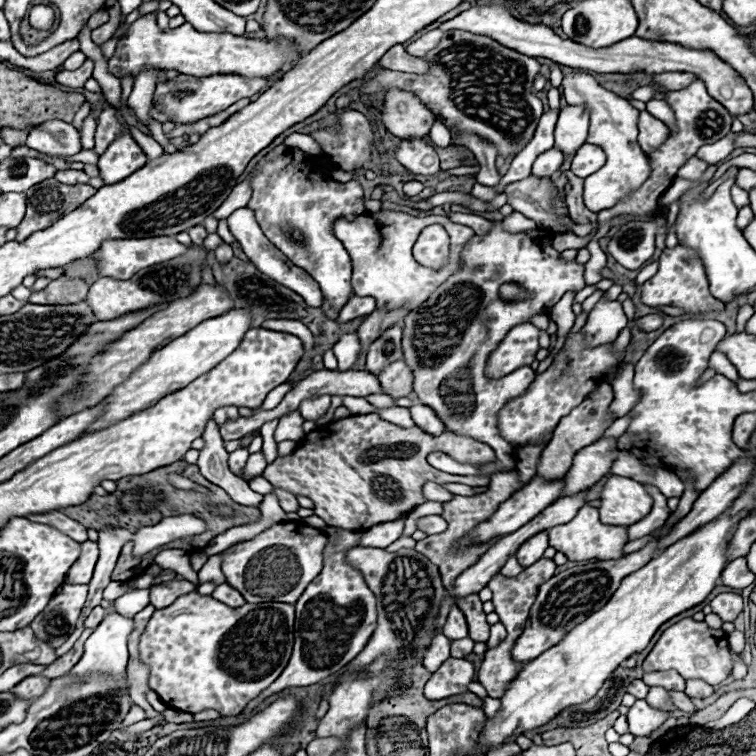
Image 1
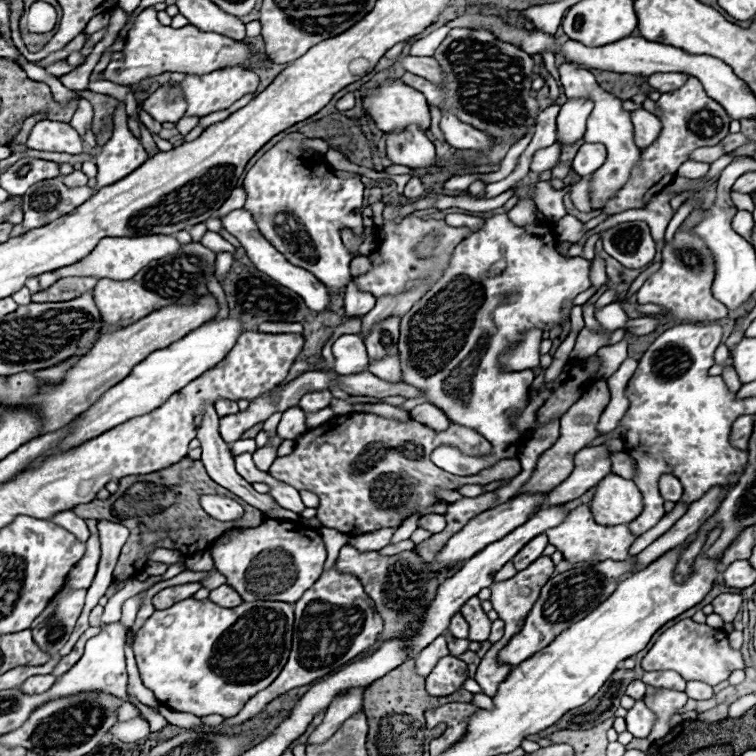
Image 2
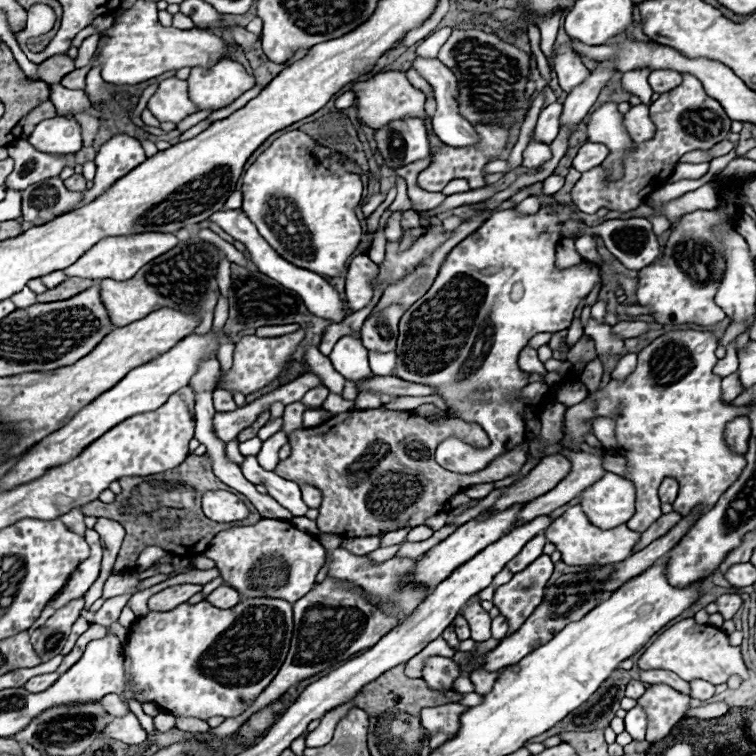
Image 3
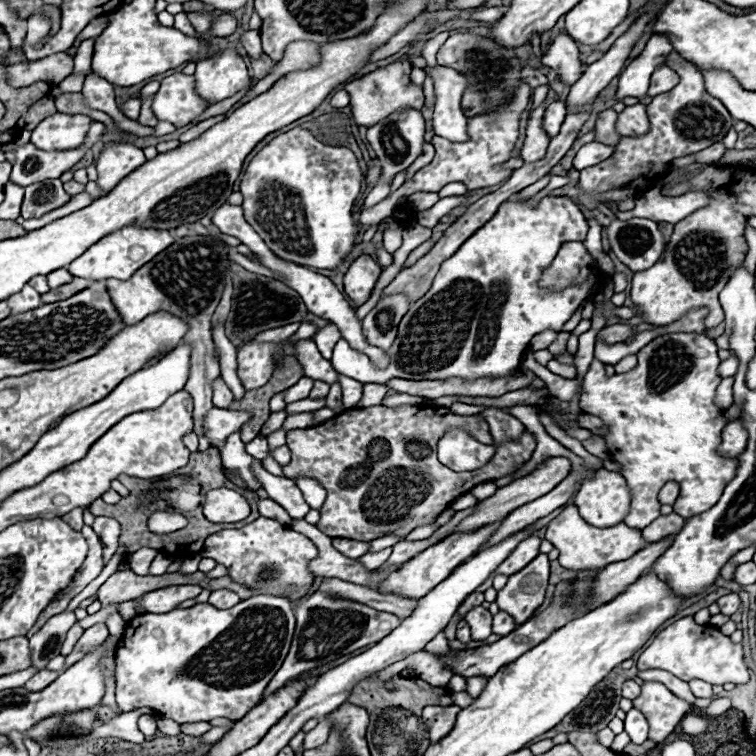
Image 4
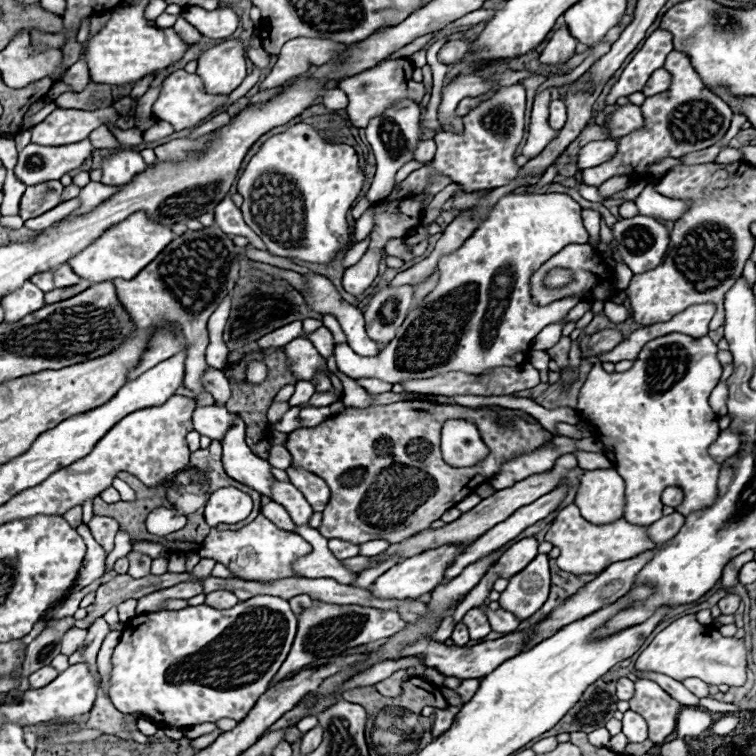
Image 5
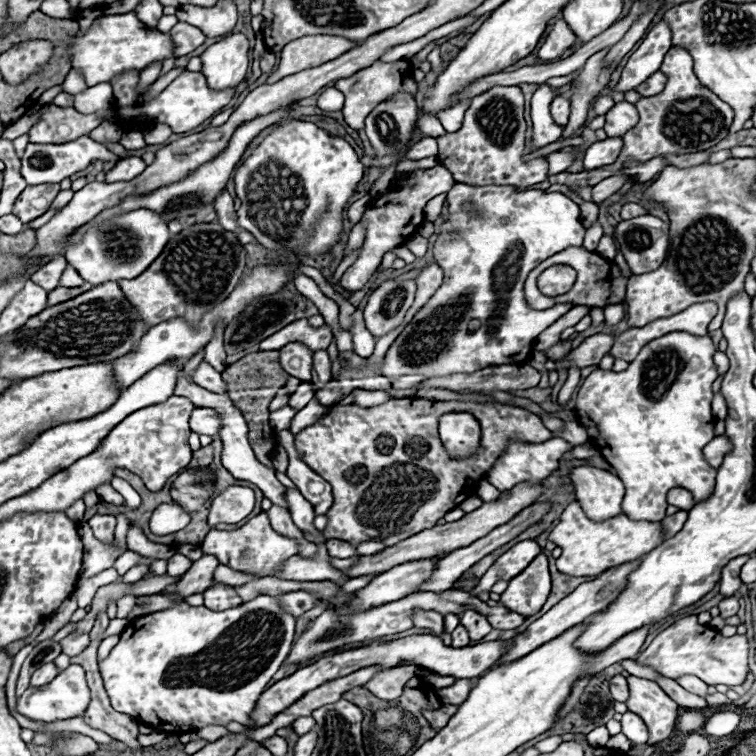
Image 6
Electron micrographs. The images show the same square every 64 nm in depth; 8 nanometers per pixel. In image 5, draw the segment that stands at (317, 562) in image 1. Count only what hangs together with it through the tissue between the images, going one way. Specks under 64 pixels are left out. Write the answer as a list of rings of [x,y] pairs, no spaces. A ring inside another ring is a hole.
[[[262,514],[240,530],[212,530],[210,536],[206,536],[206,540],[202,542],[202,548],[198,550],[202,558],[214,558],[216,562],[228,566],[232,570],[232,576],[240,580],[252,580],[252,582],[274,582],[282,578],[298,578],[292,570],[292,564],[298,558],[308,556],[310,552],[312,552],[312,546],[300,534],[276,528]]]

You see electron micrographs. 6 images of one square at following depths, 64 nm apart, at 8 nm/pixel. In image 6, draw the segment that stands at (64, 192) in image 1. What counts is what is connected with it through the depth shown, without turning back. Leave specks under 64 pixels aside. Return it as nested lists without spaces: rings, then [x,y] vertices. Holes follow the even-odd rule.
[[[38,184],[28,186],[22,196],[18,196],[18,204],[14,204],[14,212],[22,222],[30,222],[42,216],[54,202],[60,192],[60,184]]]

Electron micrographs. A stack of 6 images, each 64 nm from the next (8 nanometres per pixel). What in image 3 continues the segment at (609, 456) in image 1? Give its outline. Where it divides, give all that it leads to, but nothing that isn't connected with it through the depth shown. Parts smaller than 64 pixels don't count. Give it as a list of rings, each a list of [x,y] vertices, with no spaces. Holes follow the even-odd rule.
[[[566,452],[566,456],[572,460],[570,474],[544,496],[538,496],[536,500],[528,502],[518,516],[518,526],[530,522],[530,518],[550,514],[552,510],[564,506],[566,502],[576,498],[584,488],[600,480],[606,472],[602,452]]]

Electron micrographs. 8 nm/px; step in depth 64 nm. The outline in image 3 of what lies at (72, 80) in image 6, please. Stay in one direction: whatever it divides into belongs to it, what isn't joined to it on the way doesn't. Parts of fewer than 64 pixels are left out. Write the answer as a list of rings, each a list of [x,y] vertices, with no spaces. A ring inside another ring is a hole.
[[[92,34],[86,38],[86,42],[78,48],[78,58],[76,58],[76,68],[82,68],[90,62],[90,58],[94,56],[96,52],[96,46],[98,46],[98,40],[100,40],[100,34]]]

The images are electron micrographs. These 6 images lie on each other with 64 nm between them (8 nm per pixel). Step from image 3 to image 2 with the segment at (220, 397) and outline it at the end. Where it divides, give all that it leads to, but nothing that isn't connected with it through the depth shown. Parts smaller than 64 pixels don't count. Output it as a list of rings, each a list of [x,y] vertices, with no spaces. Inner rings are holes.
[[[218,400],[218,404],[214,404],[214,408],[216,408],[216,412],[218,412],[220,418],[238,412],[238,404],[232,402],[232,400]]]

